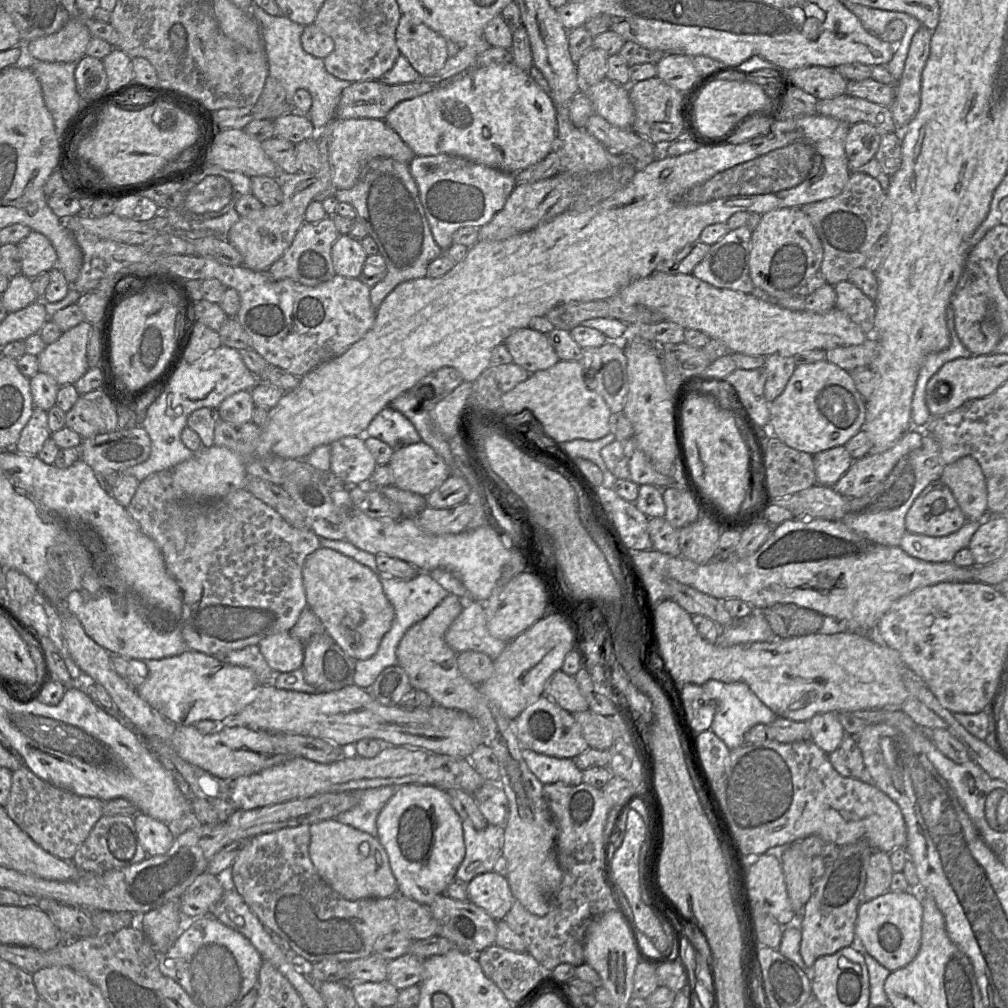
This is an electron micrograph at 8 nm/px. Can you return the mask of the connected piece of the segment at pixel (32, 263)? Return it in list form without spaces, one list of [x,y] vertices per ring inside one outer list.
[[[31,231],[18,247],[21,253],[21,273],[28,278],[57,267],[58,256],[51,241],[42,233]]]

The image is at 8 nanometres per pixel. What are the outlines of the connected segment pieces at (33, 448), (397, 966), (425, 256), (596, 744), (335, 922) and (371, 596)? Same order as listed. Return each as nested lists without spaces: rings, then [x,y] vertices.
[[[35,408],[30,420],[21,432],[15,445],[15,451],[25,455],[38,455],[51,435],[48,412]]]
[[[405,954],[390,960],[387,965],[387,981],[399,991],[419,985],[422,980],[424,959],[413,954]]]
[[[384,157],[371,159],[362,168],[357,183],[350,189],[337,191],[334,197],[354,207],[357,220],[375,240],[385,260],[385,278],[370,289],[370,301],[375,310],[399,284],[426,277],[428,265],[443,254],[433,238],[408,164]]]
[[[590,709],[571,713],[589,747],[598,750],[608,750],[614,742],[613,723],[604,716]]]
[[[303,824],[286,827],[249,839],[230,867],[234,888],[270,933],[276,933],[289,944],[305,973],[308,963],[351,961],[370,956],[373,954],[375,942],[395,932],[398,922],[396,895],[388,898],[348,900],[322,880],[309,855],[310,826],[311,824]]]
[[[320,547],[306,557],[302,566],[302,579],[308,608],[319,618],[330,637],[355,661],[373,656],[390,629],[395,614],[378,575],[342,553]]]

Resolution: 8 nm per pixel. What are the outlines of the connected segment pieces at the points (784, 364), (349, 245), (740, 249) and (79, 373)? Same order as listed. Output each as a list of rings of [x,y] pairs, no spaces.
[[[773,354],[766,358],[765,370],[767,379],[764,395],[769,404],[784,391],[796,367],[794,357],[783,357],[779,354]]]
[[[340,235],[331,249],[331,258],[337,275],[359,278],[368,255],[359,241],[350,235]]]
[[[746,225],[730,230],[710,246],[702,261],[694,267],[692,275],[717,288],[752,294],[754,285],[749,274],[751,234],[752,232]]]
[[[82,321],[38,355],[39,372],[52,376],[59,386],[75,384],[89,369],[87,345],[92,324]]]

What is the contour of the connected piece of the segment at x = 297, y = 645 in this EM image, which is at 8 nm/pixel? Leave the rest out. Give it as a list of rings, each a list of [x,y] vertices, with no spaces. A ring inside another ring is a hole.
[[[287,631],[269,635],[257,646],[275,673],[291,672],[302,667],[304,644]]]

